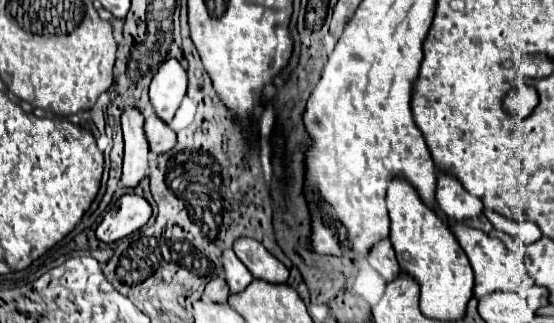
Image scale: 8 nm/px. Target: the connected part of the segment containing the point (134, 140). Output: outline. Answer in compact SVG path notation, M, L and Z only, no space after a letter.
M128 107L122 117L124 131L124 169L120 183L136 187L148 171L148 139L144 135L144 115L138 107Z

